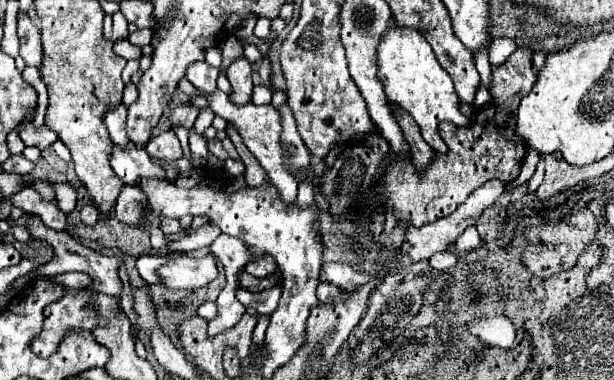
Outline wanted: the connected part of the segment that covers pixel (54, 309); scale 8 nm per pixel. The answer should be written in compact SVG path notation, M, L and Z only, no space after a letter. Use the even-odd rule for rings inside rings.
M69 289L63 299L47 305L43 331L31 341L33 351L41 357L49 357L51 353L55 353L61 337L65 337L67 331L75 327L91 331L93 327L97 327L99 321L93 309L87 309L89 299L91 299L91 291Z

